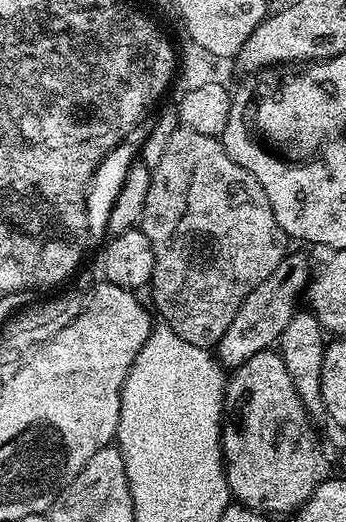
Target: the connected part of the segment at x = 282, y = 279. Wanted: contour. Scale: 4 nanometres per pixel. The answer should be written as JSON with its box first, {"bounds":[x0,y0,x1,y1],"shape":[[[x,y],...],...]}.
{"bounds":[215,254,311,369],"shape":[[[285,254],[283,261],[279,261],[279,266],[275,268],[275,273],[271,273],[271,277],[267,277],[267,281],[255,285],[255,289],[251,289],[251,293],[247,293],[243,305],[239,305],[239,313],[235,313],[231,325],[227,325],[227,333],[223,333],[223,337],[215,348],[217,362],[226,369],[232,369],[243,365],[243,361],[255,357],[255,353],[270,350],[280,340],[283,329],[287,327],[287,321],[291,321],[291,317],[299,310],[300,303],[297,302],[300,299],[302,302],[310,282],[311,271],[309,275],[308,261],[301,255]]]}

